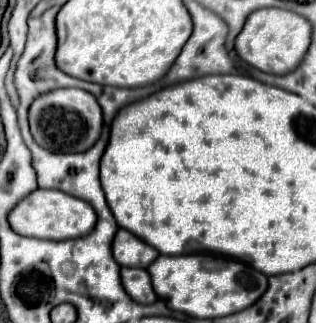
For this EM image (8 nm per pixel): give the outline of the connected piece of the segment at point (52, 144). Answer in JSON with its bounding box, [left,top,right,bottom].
[28,88,102,152]

